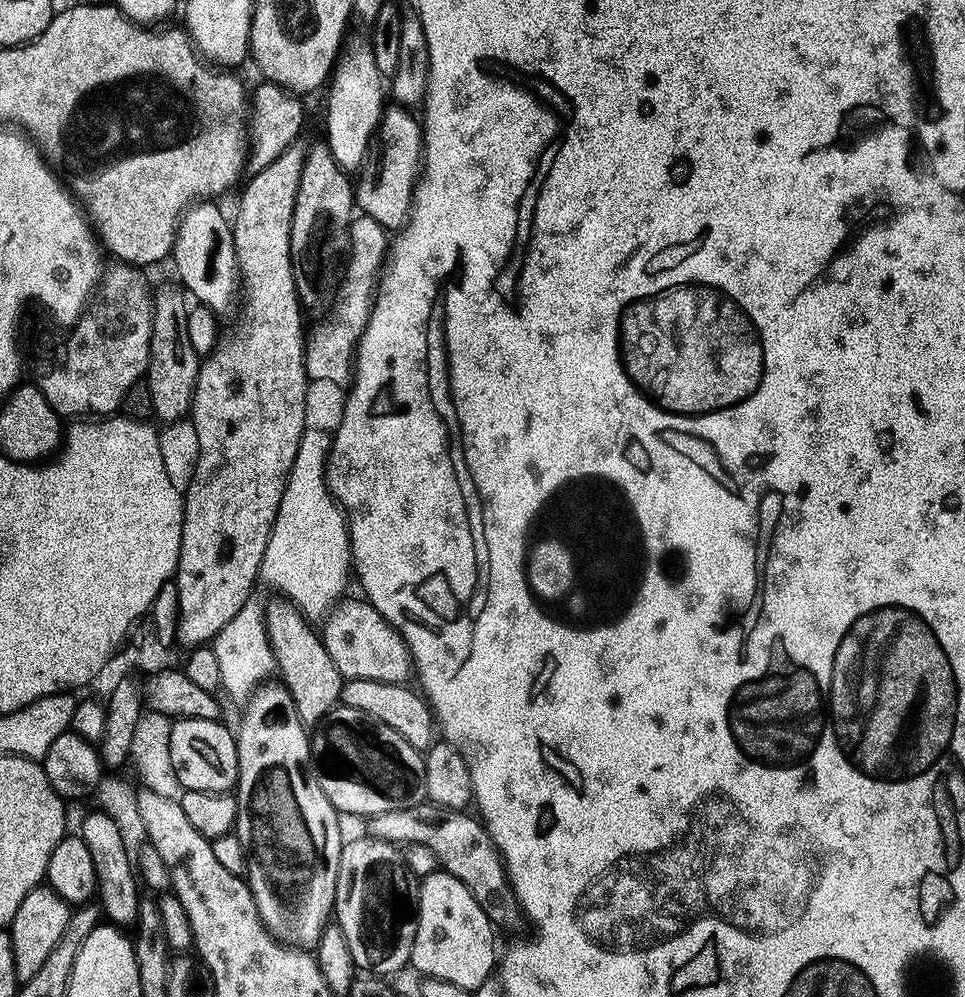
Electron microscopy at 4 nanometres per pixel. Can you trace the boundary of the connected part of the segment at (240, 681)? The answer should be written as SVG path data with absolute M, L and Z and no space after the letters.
M258 594L249 596L246 603L243 604L238 614L234 616L219 631L215 639L212 641L212 647L218 660L220 667L220 683L223 691L226 690L227 694L236 702L241 704L247 703L251 699L251 694L268 678L266 677L271 671L275 671L275 652L268 642L268 629L265 605L262 606L262 600Z

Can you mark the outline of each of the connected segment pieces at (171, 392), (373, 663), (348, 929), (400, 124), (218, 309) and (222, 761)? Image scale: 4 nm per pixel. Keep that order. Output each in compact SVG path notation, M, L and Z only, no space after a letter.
M168 292L153 299L153 315L151 326L151 346L148 348L148 371L146 383L151 394L153 415L160 418L161 423L169 424L181 421L190 411L193 394L196 389L198 374L202 363L200 354L190 346L189 340L189 303L182 295Z
M341 599L322 620L324 649L326 654L330 654L334 666L338 666L340 675L345 680L370 678L378 682L405 683L409 679L407 676L413 675L414 669L412 655L408 653L403 638L367 600L348 599Z
M364 836L358 842L345 844L338 870L336 887L335 923L350 946L352 961L357 969L373 972L376 976L392 978L396 972L410 964L412 947L416 937L416 897L410 873L404 866L404 857L397 845L385 840L375 840L373 836Z
M390 106L385 109L378 129L379 139L384 140L384 159L381 160L374 190L364 186L355 189L355 207L368 215L385 229L396 232L407 223L411 213L413 190L422 174L424 135L423 127L402 106Z
M200 200L189 207L177 225L176 238L172 247L172 263L174 262L180 280L193 292L199 303L208 305L213 312L223 314L232 303L238 300L237 254L234 250L234 238L231 221L225 217L219 206L212 200Z
M177 719L170 730L170 757L184 790L228 794L240 776L236 737L233 729L220 720Z

